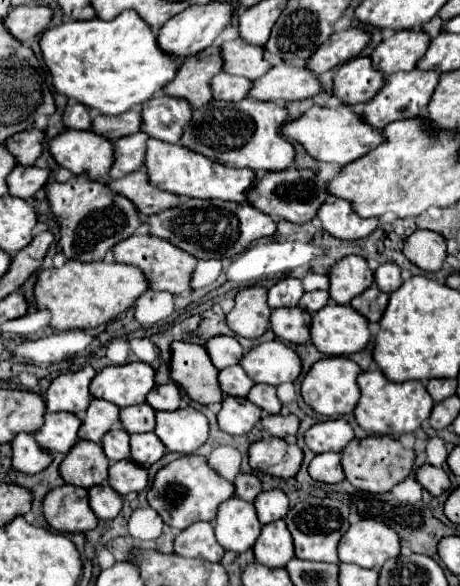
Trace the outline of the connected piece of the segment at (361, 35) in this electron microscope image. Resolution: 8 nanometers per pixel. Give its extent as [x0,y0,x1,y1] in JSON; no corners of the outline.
[308,28,370,74]

